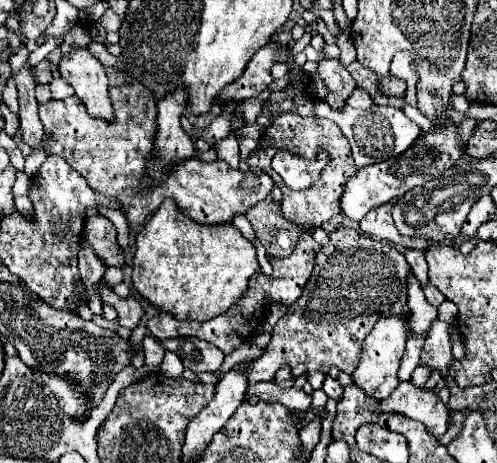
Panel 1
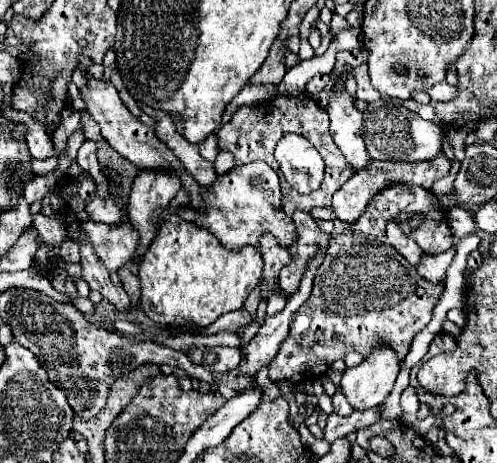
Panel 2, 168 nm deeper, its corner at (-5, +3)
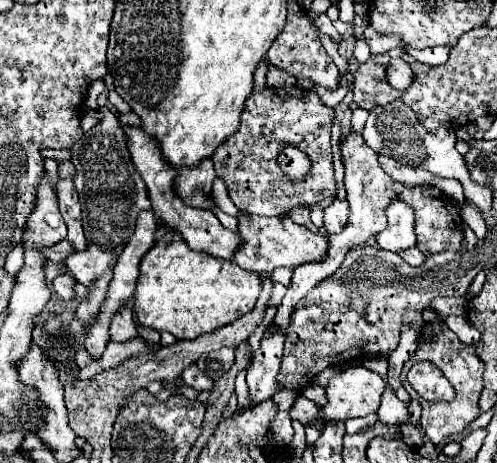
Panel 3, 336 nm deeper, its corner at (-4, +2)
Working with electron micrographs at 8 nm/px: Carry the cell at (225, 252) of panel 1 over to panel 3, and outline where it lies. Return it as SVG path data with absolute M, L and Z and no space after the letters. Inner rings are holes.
M166 232L142 258L134 292L134 314L142 326L170 332L176 340L194 340L238 320L254 308L262 282L234 262L192 250L178 232Z

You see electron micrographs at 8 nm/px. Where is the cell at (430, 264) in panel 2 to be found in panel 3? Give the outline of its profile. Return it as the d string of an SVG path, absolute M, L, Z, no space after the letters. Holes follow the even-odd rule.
M414 246L410 248L410 250L402 250L402 252L398 252L410 266L420 266L420 264L424 264L424 260L426 260L426 256L422 254L422 252L418 252Z

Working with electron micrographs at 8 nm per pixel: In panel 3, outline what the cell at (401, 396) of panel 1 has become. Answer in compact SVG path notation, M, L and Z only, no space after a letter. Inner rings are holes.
M298 396L296 402L294 402L294 406L290 408L290 418L298 420L302 424L310 422L310 424L314 424L318 428L320 426L320 422L318 422L318 410L320 410L320 406L316 406L314 402L310 402L304 396Z

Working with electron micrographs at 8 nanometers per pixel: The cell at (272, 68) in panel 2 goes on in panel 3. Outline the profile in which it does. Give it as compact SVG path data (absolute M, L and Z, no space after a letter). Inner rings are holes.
M270 66L268 74L266 74L266 84L274 86L274 88L292 88L296 84L296 78L286 72L280 72L276 66Z

